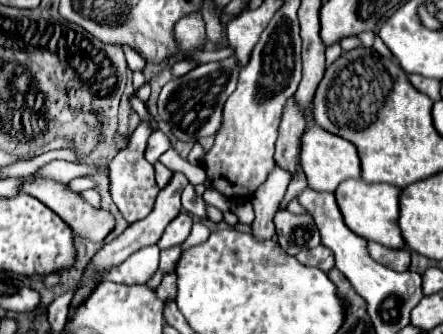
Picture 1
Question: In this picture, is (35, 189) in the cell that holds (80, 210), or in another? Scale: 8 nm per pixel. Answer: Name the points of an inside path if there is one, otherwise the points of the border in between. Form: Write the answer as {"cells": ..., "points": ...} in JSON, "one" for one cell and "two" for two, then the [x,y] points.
{"cells":"one","points":[[60,201]]}

